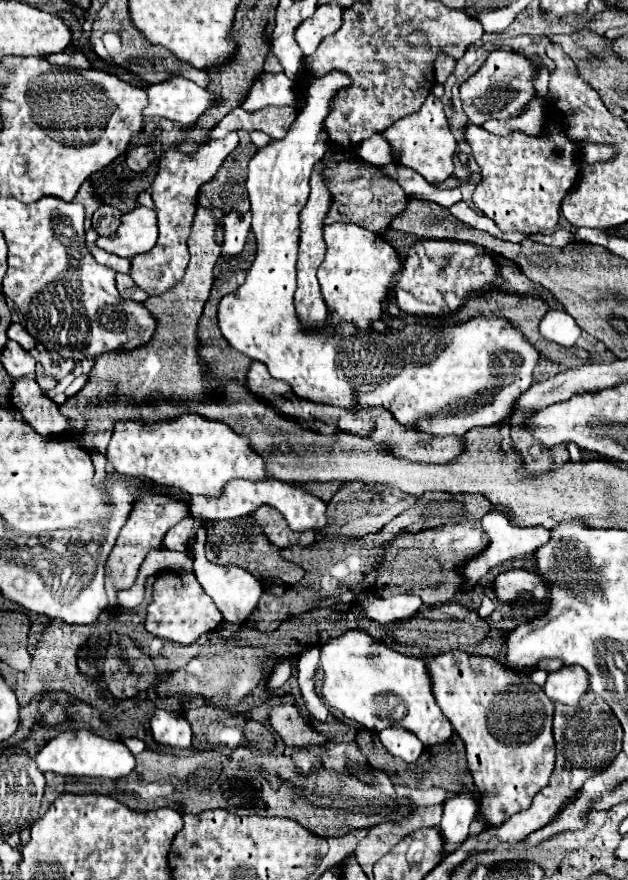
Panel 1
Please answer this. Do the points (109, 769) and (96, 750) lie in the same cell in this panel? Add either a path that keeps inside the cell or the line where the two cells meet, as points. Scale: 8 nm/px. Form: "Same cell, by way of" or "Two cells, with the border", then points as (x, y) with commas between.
Same cell, by way of (100, 760)

